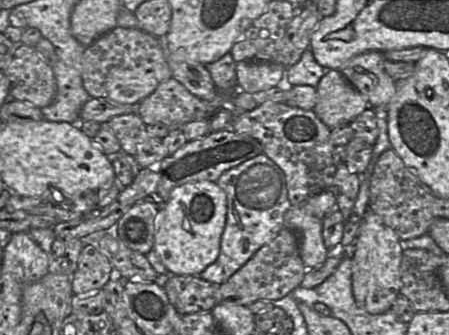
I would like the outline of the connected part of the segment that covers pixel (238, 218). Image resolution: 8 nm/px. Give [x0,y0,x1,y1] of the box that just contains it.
[199,153,291,284]

